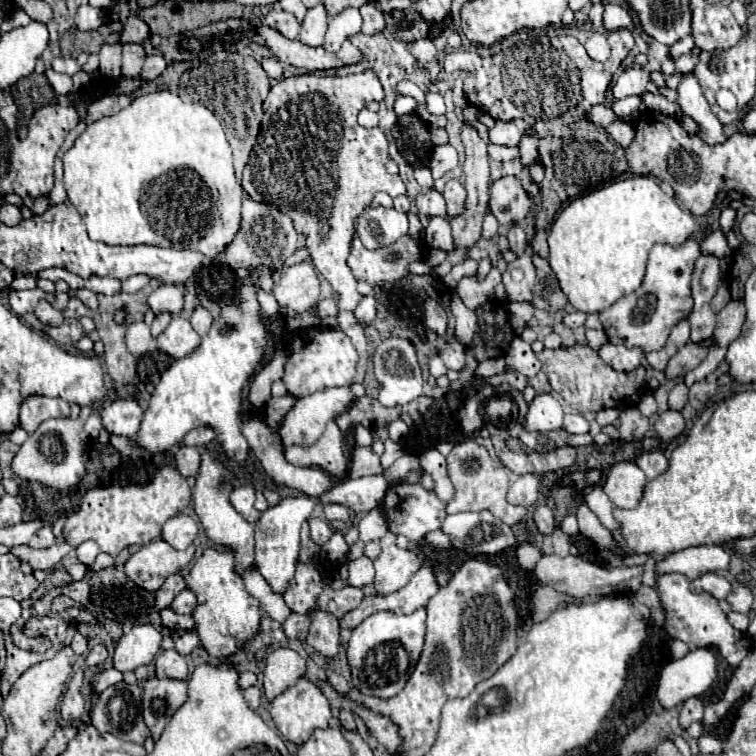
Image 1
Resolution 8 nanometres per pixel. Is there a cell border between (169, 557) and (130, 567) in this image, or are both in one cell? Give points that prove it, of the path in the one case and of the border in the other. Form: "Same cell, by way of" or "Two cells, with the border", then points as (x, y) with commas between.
Same cell, by way of (150, 565)

